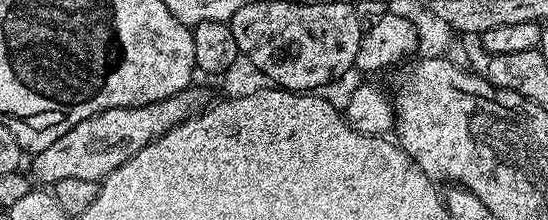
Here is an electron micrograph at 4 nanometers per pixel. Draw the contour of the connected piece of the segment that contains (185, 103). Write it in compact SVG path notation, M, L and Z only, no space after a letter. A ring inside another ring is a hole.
M195 84L153 104L109 108L105 112L89 116L89 120L81 120L81 124L69 128L69 132L65 132L61 140L53 140L49 148L38 151L32 157L35 159L31 162L30 173L39 184L54 184L61 180L93 180L102 183L114 170L121 168L125 160L137 156L141 148L165 136L165 132L177 128L177 124L189 120L200 110L207 109L208 105L209 97L207 98L206 92Z

